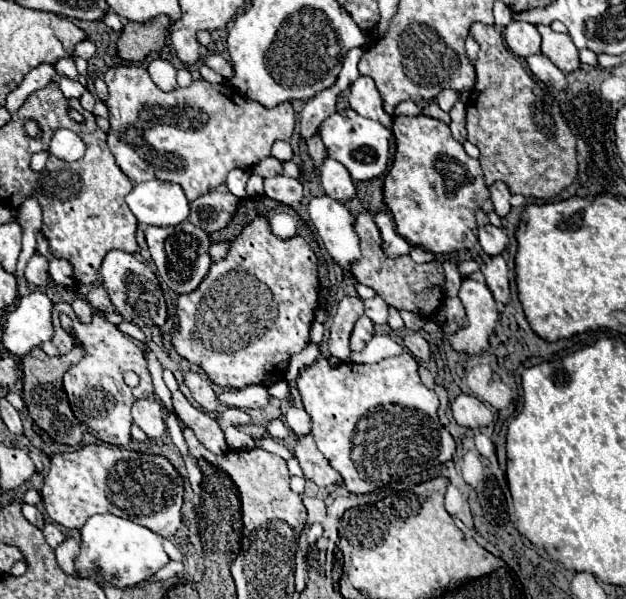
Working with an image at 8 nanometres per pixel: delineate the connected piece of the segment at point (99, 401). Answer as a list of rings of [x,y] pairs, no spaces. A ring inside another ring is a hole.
[[[57,302],[53,306],[53,326],[55,326],[53,340],[41,346],[41,350],[47,356],[63,356],[75,346],[75,342],[79,342],[87,352],[83,356],[83,360],[79,360],[79,364],[71,366],[63,376],[63,388],[67,392],[73,414],[77,416],[79,422],[83,422],[91,430],[91,434],[97,440],[103,440],[103,442],[115,444],[115,446],[125,446],[131,440],[131,434],[129,434],[129,428],[131,428],[131,404],[137,398],[153,396],[153,382],[151,382],[151,376],[147,372],[147,362],[145,362],[143,350],[139,346],[135,346],[135,342],[129,336],[125,336],[115,324],[111,324],[99,312],[95,312],[91,324],[81,324],[79,318],[75,316],[71,304],[67,304],[67,302]],[[59,314],[71,316],[75,336],[69,336],[61,328]],[[125,370],[135,370],[141,376],[139,386],[129,388],[123,382],[123,372]]]

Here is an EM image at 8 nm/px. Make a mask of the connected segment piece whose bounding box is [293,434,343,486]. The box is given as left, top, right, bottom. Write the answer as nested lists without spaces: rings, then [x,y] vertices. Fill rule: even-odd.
[[[311,434],[301,436],[297,440],[297,446],[293,450],[295,458],[299,460],[305,478],[313,480],[317,486],[331,486],[331,484],[343,484],[343,476],[327,462],[327,458],[319,452],[315,446],[315,440]]]

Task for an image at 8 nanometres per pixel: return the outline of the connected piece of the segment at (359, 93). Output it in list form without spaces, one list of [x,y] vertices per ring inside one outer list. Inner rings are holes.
[[[359,76],[355,84],[351,84],[349,106],[363,118],[371,118],[383,122],[383,126],[393,126],[393,116],[383,110],[383,100],[375,88],[375,82],[367,76]]]

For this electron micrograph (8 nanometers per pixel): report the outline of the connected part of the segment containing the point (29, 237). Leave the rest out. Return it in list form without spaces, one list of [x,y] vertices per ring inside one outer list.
[[[27,198],[21,206],[19,206],[19,224],[23,226],[23,250],[17,262],[17,274],[23,274],[25,264],[29,262],[29,258],[35,252],[37,246],[37,234],[41,232],[41,206],[39,202],[35,202],[35,198]]]

